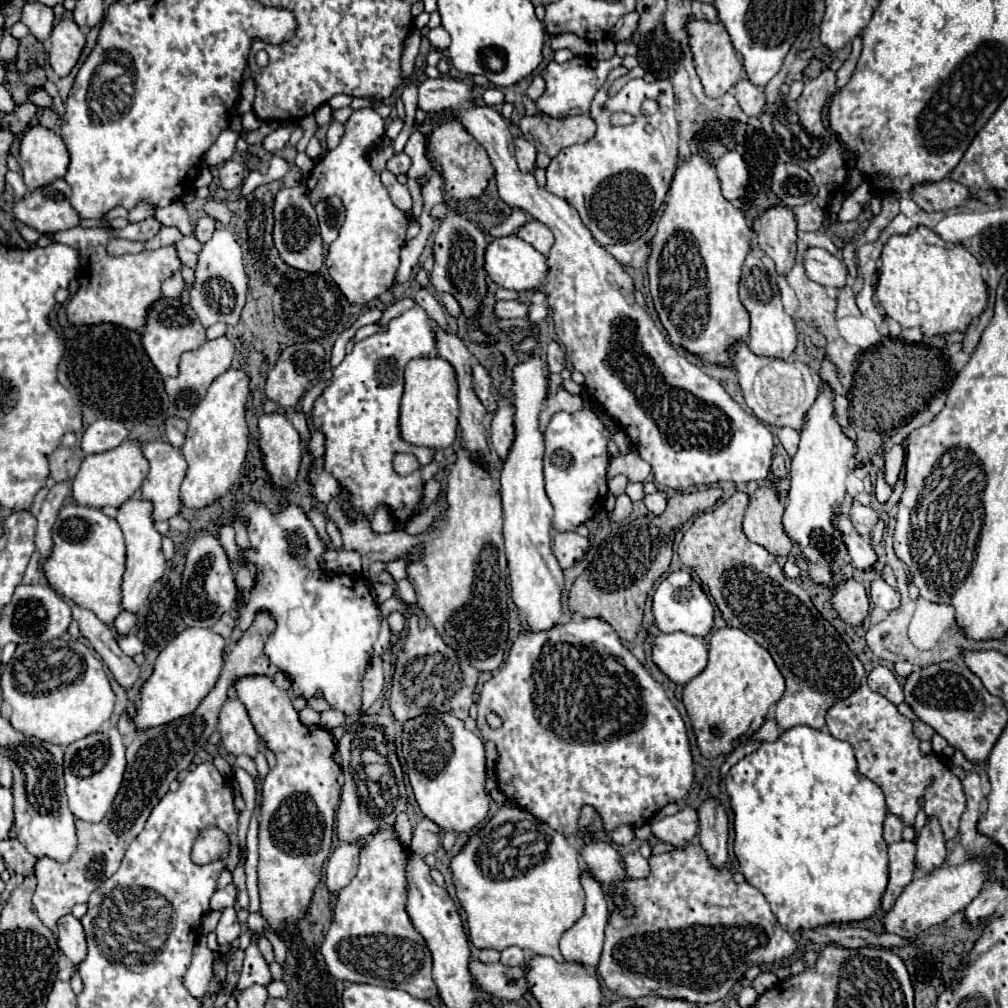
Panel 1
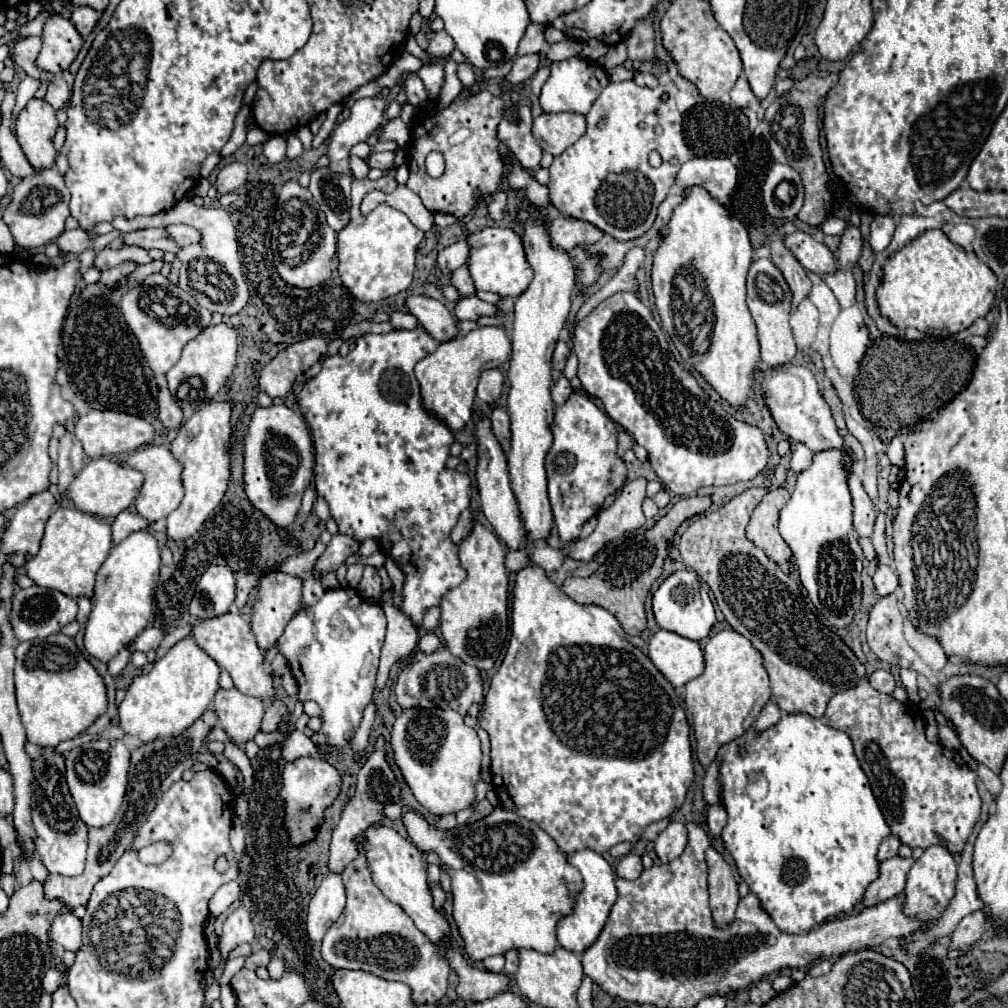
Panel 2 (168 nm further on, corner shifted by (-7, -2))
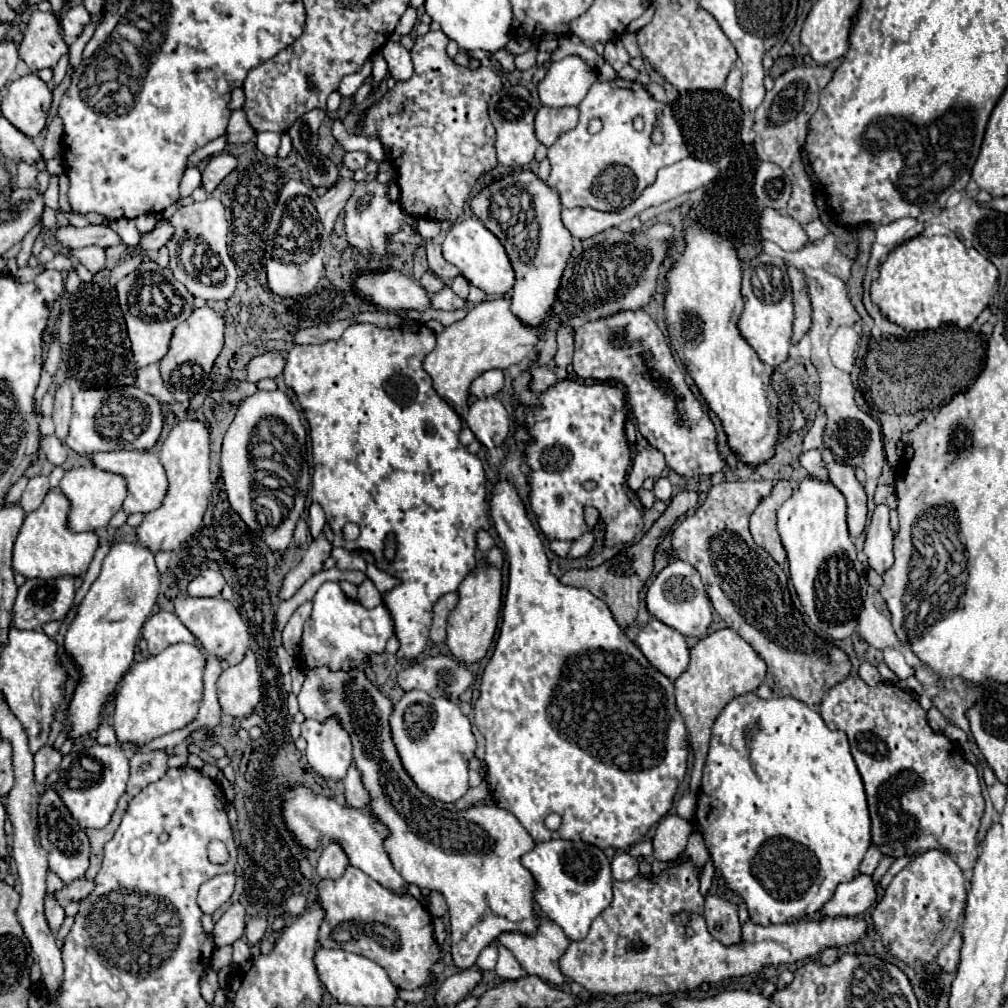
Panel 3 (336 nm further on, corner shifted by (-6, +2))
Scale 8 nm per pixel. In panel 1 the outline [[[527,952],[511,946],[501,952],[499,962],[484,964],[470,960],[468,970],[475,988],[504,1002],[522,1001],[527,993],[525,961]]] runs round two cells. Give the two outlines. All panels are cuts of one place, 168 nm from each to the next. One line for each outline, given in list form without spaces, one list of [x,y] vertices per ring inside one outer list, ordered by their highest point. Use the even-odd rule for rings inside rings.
[[[511,946],[501,952],[499,963],[505,967],[517,968],[519,965],[525,965],[527,952],[520,947]]]
[[[470,960],[468,970],[475,988],[504,1002],[522,1001],[528,991],[525,965],[510,968],[499,962],[484,964]]]

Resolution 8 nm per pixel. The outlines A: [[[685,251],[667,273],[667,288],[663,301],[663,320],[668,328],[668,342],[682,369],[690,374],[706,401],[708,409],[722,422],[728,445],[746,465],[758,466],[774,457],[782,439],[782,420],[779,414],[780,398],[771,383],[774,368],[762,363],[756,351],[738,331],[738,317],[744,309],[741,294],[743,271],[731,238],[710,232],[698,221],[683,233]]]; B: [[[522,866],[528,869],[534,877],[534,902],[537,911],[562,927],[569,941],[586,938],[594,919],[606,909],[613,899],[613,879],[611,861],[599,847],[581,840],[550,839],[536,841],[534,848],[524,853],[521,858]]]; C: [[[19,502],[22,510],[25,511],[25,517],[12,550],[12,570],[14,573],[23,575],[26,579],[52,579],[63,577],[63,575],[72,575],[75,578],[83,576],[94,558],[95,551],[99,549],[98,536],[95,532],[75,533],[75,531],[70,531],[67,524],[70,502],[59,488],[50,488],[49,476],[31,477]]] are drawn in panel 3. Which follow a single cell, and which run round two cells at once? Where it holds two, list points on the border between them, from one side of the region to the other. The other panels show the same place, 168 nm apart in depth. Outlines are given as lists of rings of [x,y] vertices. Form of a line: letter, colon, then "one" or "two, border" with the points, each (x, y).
A: one
B: one
C: two, border (50, 488), (40, 504), (25, 514)

